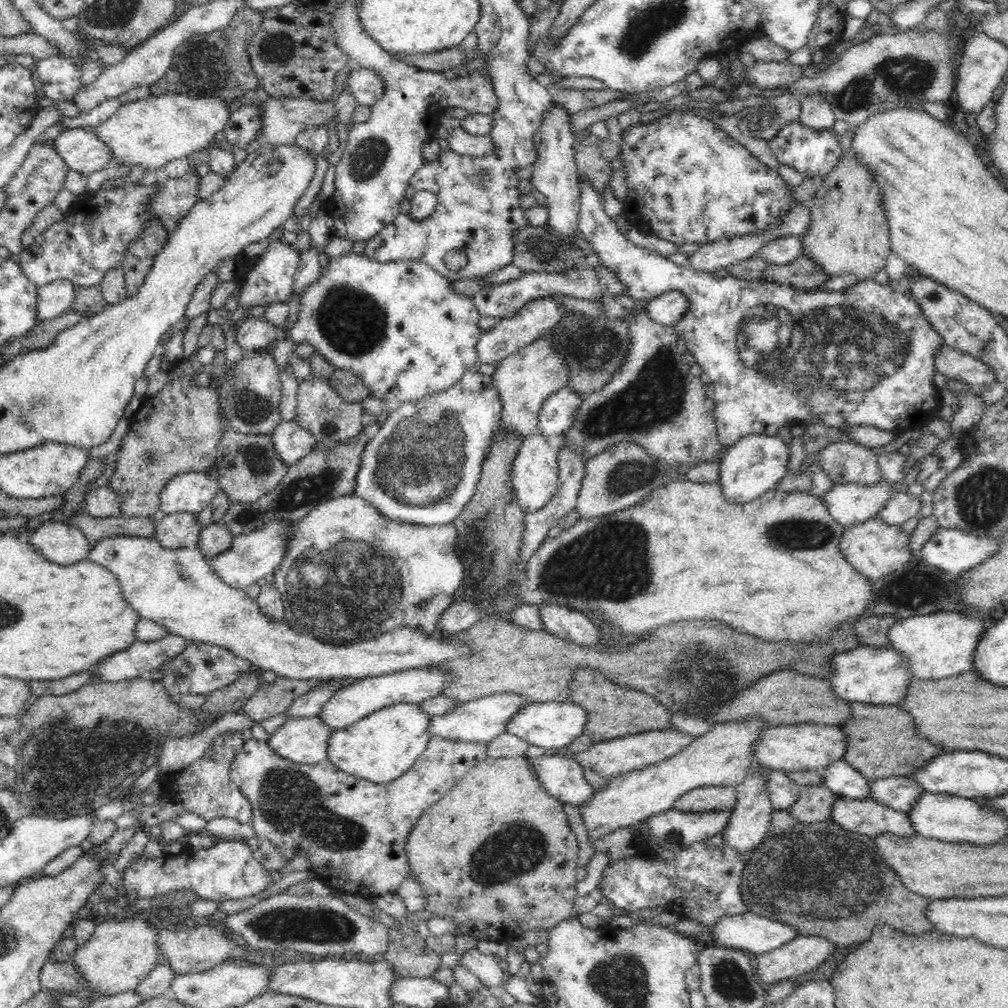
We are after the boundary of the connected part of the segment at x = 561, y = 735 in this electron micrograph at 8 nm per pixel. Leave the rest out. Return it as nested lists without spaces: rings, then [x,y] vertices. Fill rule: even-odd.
[[[532,702],[526,703],[523,709],[520,709],[514,717],[510,719],[506,730],[518,738],[539,746],[544,749],[558,749],[569,744],[578,736],[583,734],[586,723],[588,722],[588,713],[581,706],[574,702]]]

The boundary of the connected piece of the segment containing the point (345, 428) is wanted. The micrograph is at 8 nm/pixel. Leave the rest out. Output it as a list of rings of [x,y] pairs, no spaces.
[[[310,375],[299,383],[295,421],[315,438],[313,450],[332,450],[336,444],[356,438],[364,430],[362,416],[365,410],[360,403],[346,402],[331,386],[328,379]]]

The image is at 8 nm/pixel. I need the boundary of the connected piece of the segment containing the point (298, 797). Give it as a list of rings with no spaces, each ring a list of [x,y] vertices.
[[[252,737],[244,741],[241,751],[234,757],[229,775],[250,801],[254,811],[251,827],[256,837],[269,840],[287,860],[296,856],[294,850],[303,850],[310,857],[309,869],[318,880],[339,893],[350,892],[368,899],[387,892],[394,893],[409,876],[405,844],[414,824],[430,806],[452,790],[470,769],[487,758],[486,742],[431,738],[427,749],[406,774],[378,784],[346,774],[328,759],[318,764],[292,762],[278,756],[268,743]]]

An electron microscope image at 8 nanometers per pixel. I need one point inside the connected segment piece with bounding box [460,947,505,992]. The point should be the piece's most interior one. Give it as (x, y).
(485, 967)

